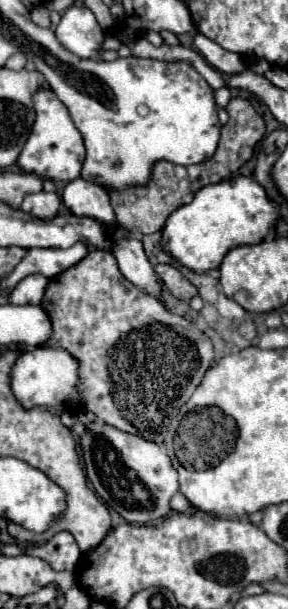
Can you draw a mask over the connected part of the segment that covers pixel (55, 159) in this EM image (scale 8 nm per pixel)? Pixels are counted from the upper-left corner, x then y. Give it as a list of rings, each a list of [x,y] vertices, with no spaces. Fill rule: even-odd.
[[[37,90],[33,94],[33,108],[35,108],[33,130],[21,150],[17,164],[31,174],[37,174],[41,178],[47,176],[49,180],[69,182],[79,178],[85,160],[85,146],[81,140],[81,132],[75,128],[69,116],[69,110],[65,108],[65,104],[61,104],[61,100],[57,100],[57,94],[53,90]]]

